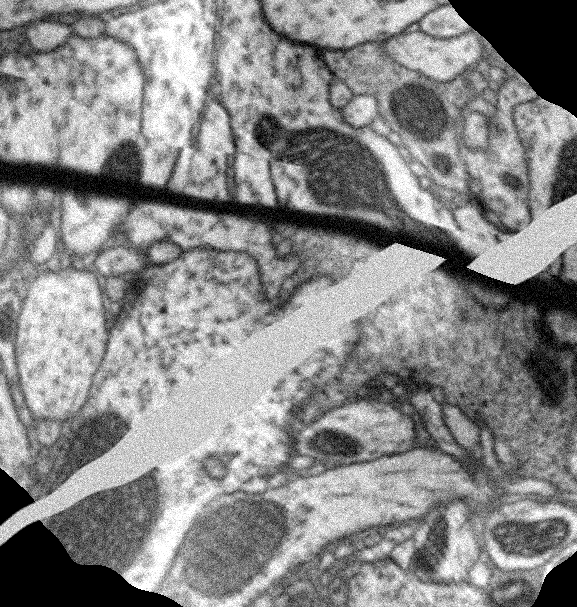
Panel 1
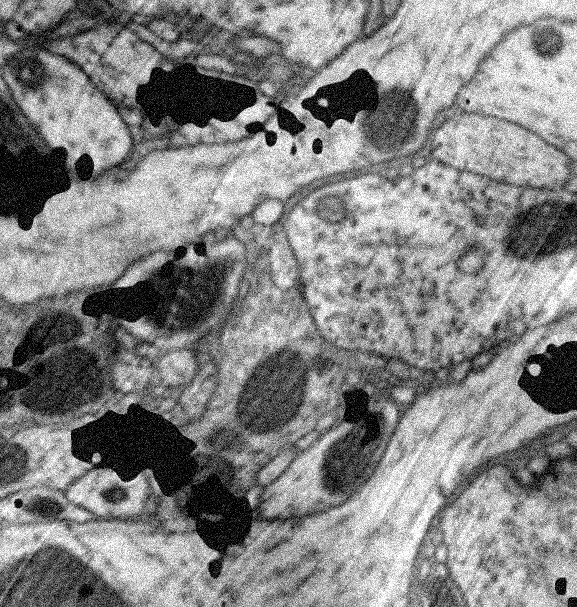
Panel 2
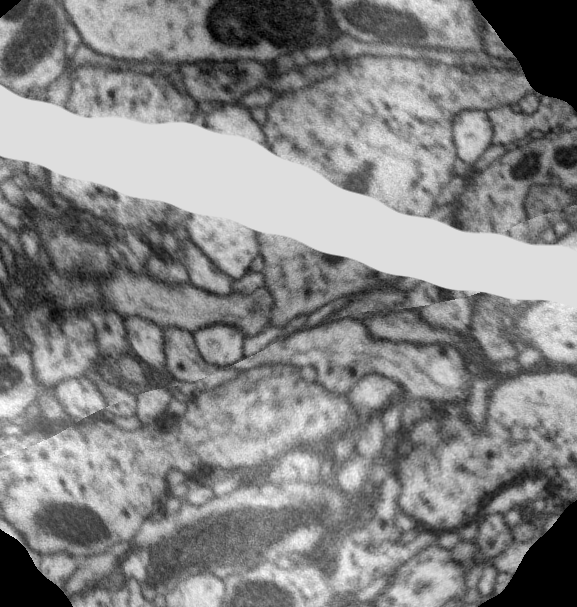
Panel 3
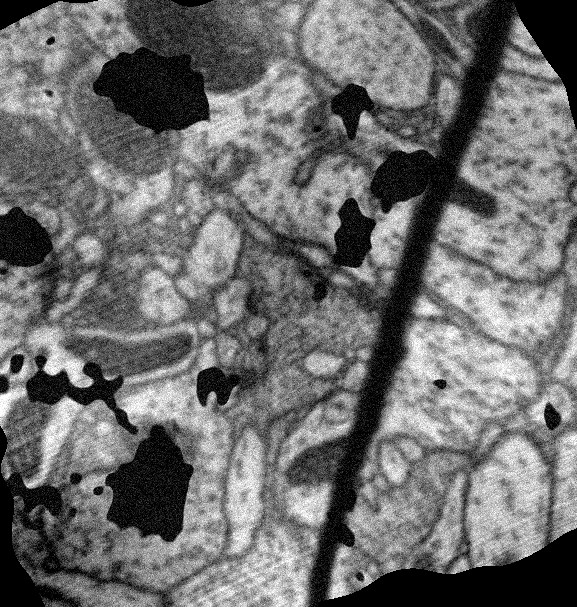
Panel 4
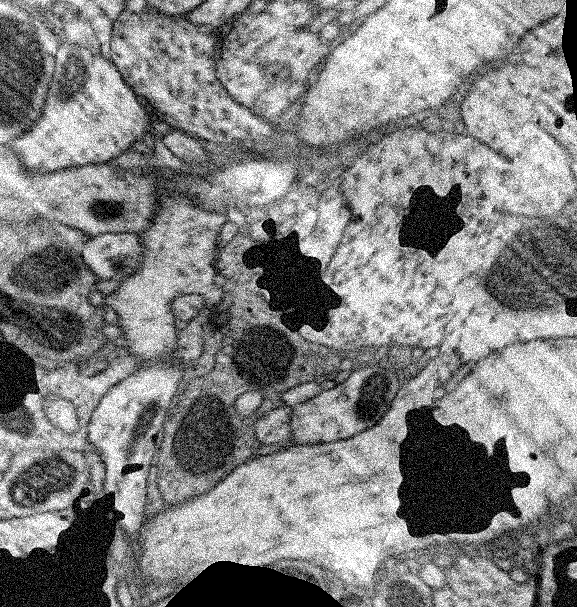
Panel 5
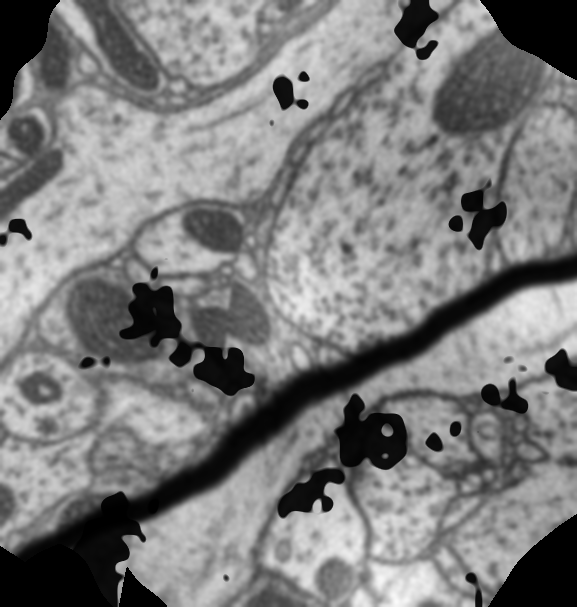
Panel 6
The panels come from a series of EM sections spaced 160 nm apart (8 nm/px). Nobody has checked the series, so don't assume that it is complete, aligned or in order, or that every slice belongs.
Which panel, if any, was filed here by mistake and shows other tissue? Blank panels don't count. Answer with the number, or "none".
3

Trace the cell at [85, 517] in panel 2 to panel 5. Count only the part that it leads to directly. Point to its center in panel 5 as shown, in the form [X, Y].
[39, 481]

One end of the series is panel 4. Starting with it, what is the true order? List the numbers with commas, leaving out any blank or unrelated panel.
4, 1, 5, 6, 2

